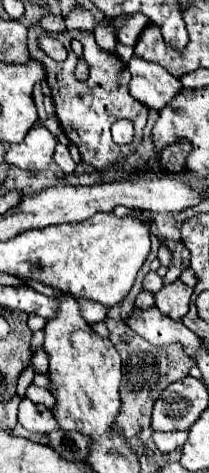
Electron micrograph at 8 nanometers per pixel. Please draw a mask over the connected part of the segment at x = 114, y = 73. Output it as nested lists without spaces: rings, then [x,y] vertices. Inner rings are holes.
[[[32,25],[28,29],[28,51],[30,51],[30,55],[34,59],[40,59],[44,63],[44,67],[46,67],[46,81],[48,81],[48,85],[52,89],[56,115],[58,115],[58,121],[60,121],[66,137],[80,149],[82,161],[90,163],[94,169],[102,171],[102,169],[106,169],[108,165],[114,165],[114,163],[122,165],[124,157],[136,153],[136,149],[140,147],[142,131],[144,131],[144,125],[146,125],[146,119],[148,119],[148,107],[142,105],[140,101],[136,101],[128,91],[130,73],[126,69],[126,63],[118,55],[100,49],[90,31],[64,31],[64,33],[54,35],[68,49],[68,59],[66,61],[50,59],[40,49],[38,37],[40,37],[38,27]],[[72,39],[78,39],[84,45],[84,61],[88,63],[88,69],[90,69],[90,77],[86,81],[78,81],[76,75],[74,75],[78,57],[70,49]],[[118,119],[128,119],[128,121],[134,123],[134,141],[124,149],[120,149],[120,145],[116,145],[112,141],[112,135],[110,135],[110,127]]]

